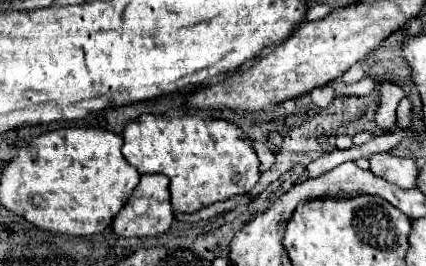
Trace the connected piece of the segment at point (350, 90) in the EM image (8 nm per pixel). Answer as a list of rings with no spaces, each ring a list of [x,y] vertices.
[[[367,77],[356,83],[346,83],[338,78],[339,80],[339,88],[343,88],[347,94],[339,94],[341,95],[356,95],[356,96],[369,96],[373,93],[375,89],[375,85],[379,83],[377,79],[373,79],[371,77]]]

